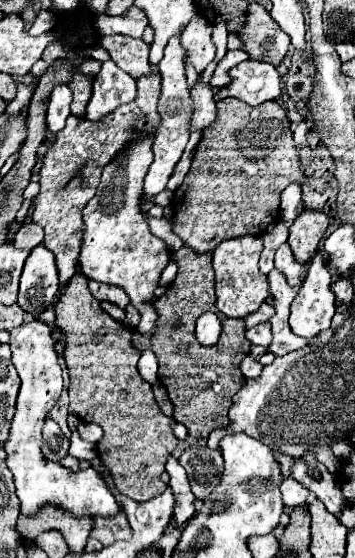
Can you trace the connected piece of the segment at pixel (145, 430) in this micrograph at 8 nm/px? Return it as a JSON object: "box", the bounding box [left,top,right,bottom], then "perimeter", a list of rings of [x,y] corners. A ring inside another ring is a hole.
{"box":[54,274,178,502],"perimeter":[[[78,274],[74,276],[74,282],[66,286],[66,296],[62,296],[54,310],[56,310],[56,322],[54,326],[60,328],[66,334],[66,350],[64,350],[64,360],[68,366],[70,374],[70,412],[80,416],[84,422],[96,422],[102,426],[104,436],[98,442],[98,456],[102,464],[112,472],[112,480],[120,494],[136,500],[136,502],[146,502],[158,494],[162,494],[168,484],[162,482],[162,472],[168,456],[174,452],[178,446],[178,438],[174,436],[174,418],[164,416],[158,406],[154,406],[154,396],[152,396],[152,386],[138,374],[138,354],[140,350],[134,348],[132,344],[132,330],[124,328],[122,322],[116,322],[110,318],[102,308],[100,300],[96,300],[88,286],[86,286],[86,276]]]}

